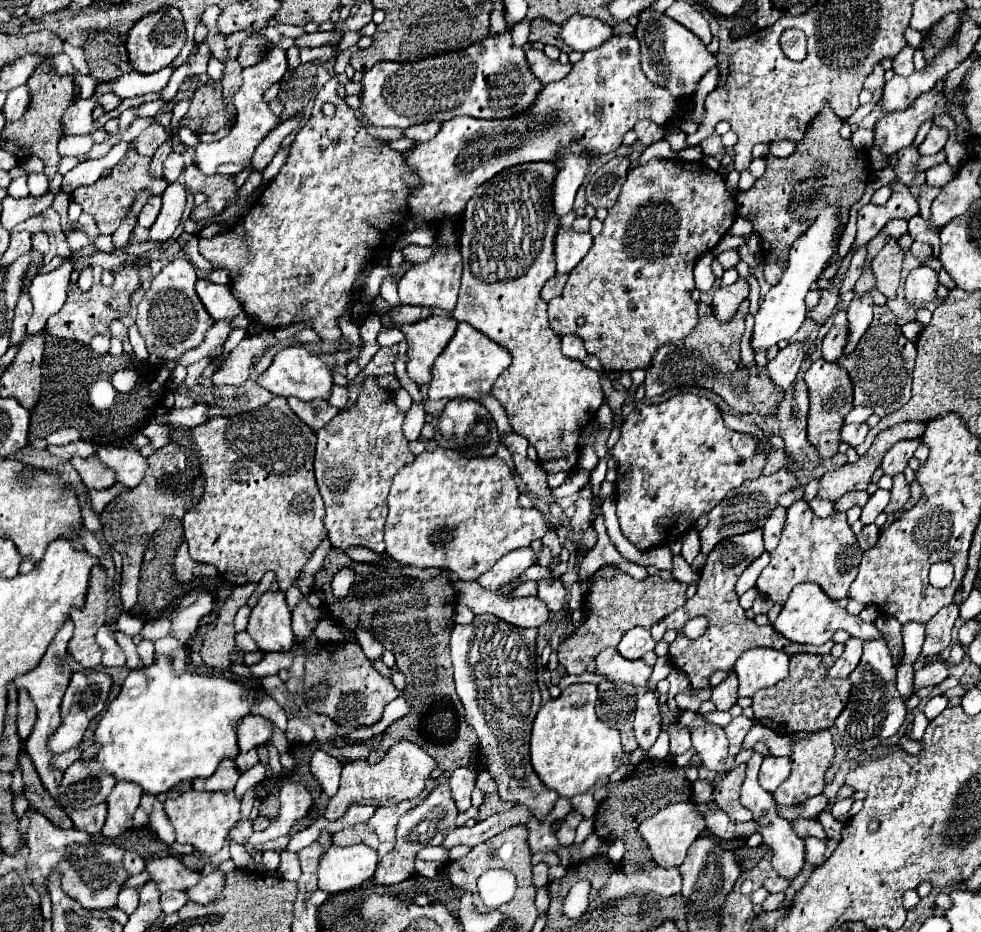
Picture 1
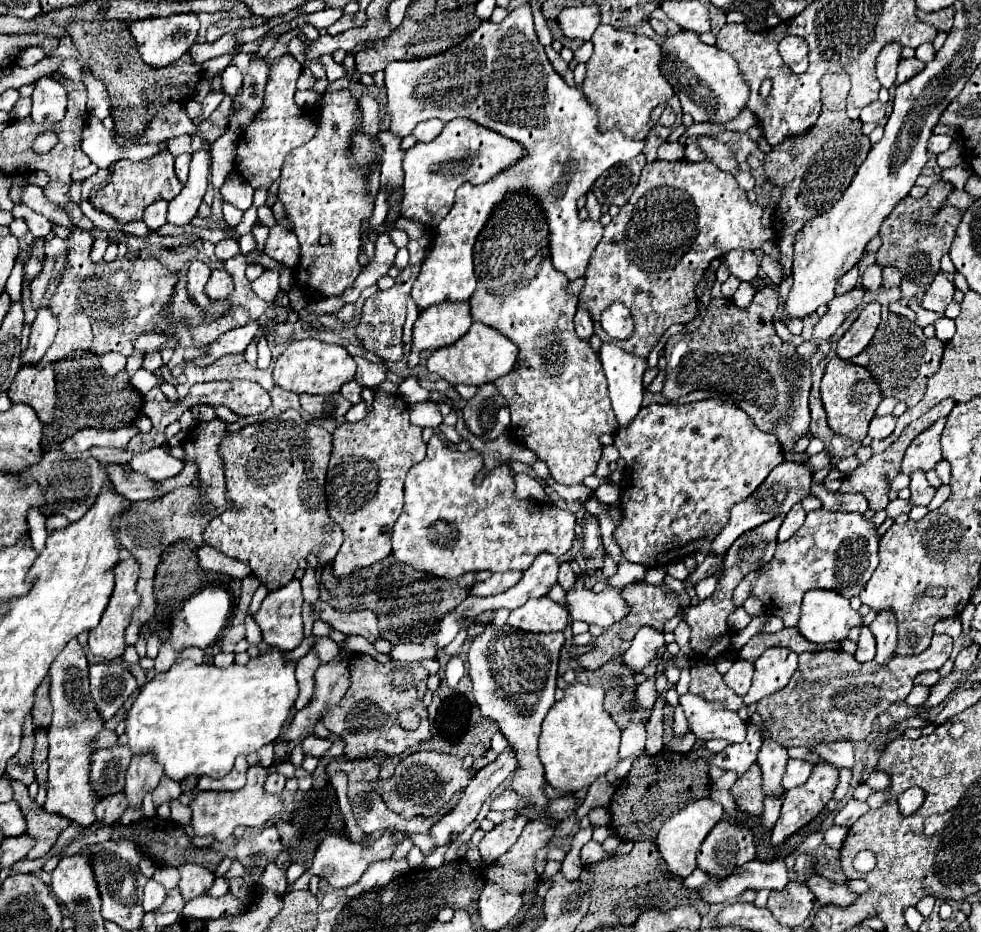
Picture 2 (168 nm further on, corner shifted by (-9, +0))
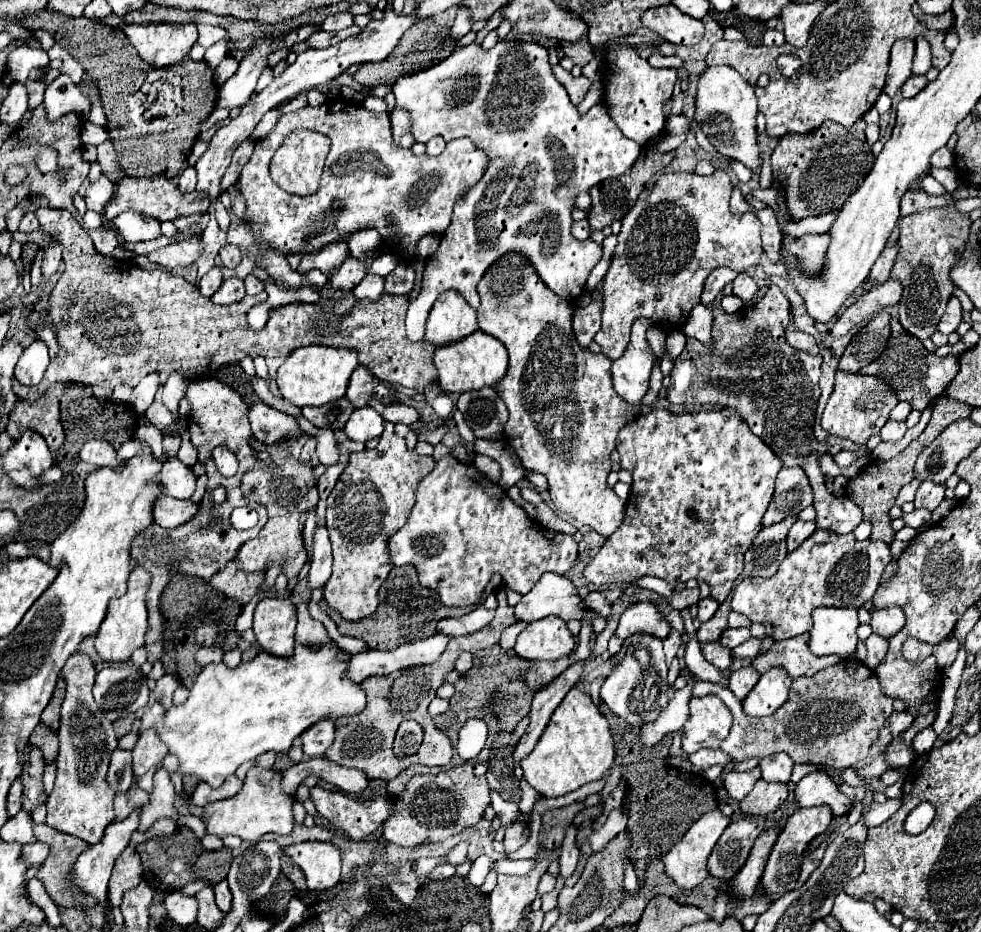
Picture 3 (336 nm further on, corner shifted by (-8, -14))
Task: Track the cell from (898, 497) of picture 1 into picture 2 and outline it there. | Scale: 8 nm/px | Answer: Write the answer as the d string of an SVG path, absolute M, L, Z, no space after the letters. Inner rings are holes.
M916 471L910 475L912 477L912 483L910 483L910 489L912 489L912 505L928 505L936 493L936 489L926 481L926 473L924 471Z

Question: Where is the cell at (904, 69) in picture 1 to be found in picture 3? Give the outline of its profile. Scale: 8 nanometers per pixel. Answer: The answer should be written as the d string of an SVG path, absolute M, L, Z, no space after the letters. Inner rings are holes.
M911 75L911 77L907 79L907 83L901 87L901 95L903 95L903 97L913 97L913 95L917 95L925 85L927 85L925 75Z

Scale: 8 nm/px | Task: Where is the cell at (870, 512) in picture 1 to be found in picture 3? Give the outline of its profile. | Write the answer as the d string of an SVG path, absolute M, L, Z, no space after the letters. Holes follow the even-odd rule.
M915 509L913 513L903 513L903 521L905 521L905 527L917 529L931 521L931 513L927 509Z

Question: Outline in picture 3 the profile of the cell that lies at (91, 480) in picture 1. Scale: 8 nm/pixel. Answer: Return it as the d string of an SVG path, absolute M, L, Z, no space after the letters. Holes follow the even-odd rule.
M161 495L159 499L155 499L151 511L153 511L155 523L159 523L161 527L173 529L173 527L187 523L199 511L199 505L191 501L179 501L175 497Z

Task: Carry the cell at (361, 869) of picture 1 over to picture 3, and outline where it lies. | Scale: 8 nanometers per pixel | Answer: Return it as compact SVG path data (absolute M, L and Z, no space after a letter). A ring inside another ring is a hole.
M307 841L285 847L285 853L303 869L313 891L333 889L341 879L341 853L333 843Z

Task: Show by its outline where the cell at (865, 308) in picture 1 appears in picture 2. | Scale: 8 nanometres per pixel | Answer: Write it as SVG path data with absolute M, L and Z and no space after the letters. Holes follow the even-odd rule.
M876 263L870 265L870 267L866 267L866 271L862 275L864 289L868 289L870 293L874 293L874 291L880 289L880 281L882 281L882 267L876 265Z

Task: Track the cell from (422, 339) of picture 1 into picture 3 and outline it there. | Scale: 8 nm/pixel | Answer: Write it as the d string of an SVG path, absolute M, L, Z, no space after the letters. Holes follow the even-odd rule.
M445 291L439 295L429 313L423 339L435 347L455 343L479 329L475 315L475 309L471 309L459 293Z

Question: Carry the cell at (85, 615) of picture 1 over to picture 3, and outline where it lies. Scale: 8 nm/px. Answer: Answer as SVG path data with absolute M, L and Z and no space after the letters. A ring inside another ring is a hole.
M135 567L129 575L127 593L119 599L113 599L109 603L107 615L103 619L103 625L99 633L95 635L95 649L99 657L107 663L127 663L131 653L137 647L143 647L143 635L147 631L147 609L145 609L145 593L149 587L149 573L143 567Z

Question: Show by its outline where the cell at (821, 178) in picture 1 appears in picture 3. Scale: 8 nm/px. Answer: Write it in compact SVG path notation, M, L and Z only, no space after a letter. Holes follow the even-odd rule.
M859 119L851 129L835 121L823 121L817 131L807 135L785 135L771 155L775 183L783 189L789 215L799 221L809 215L839 209L845 199L857 191L875 161L865 139L865 121Z

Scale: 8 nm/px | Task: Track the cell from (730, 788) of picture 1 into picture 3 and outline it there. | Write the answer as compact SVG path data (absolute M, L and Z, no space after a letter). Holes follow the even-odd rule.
M759 779L739 805L741 811L749 817L769 817L787 799L787 793L789 791L785 783L767 783Z

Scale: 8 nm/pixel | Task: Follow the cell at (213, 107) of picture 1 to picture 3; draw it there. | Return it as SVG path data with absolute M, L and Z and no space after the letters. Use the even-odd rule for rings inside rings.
M197 139L195 141L195 145L191 147L191 153L189 153L189 157L187 157L187 165L189 167L195 167L195 163L197 163L197 159L207 151L207 147L209 147L209 143L207 141L203 141L203 139Z

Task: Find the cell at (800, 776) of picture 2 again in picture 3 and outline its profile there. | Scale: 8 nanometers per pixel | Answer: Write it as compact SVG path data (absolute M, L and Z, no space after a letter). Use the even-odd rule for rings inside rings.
M809 773L795 787L795 801L801 807L829 805L833 807L833 815L847 815L851 809L851 801L837 791L835 781L825 773Z

